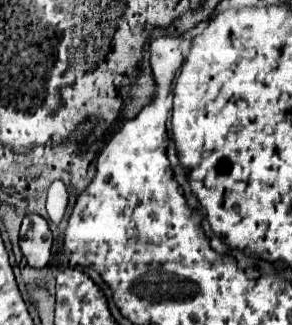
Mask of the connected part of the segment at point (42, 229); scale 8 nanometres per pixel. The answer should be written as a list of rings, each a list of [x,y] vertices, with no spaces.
[[[35,213],[27,215],[21,225],[19,245],[27,263],[33,269],[43,269],[51,259],[51,245],[53,245],[53,233],[49,229],[47,219]]]

